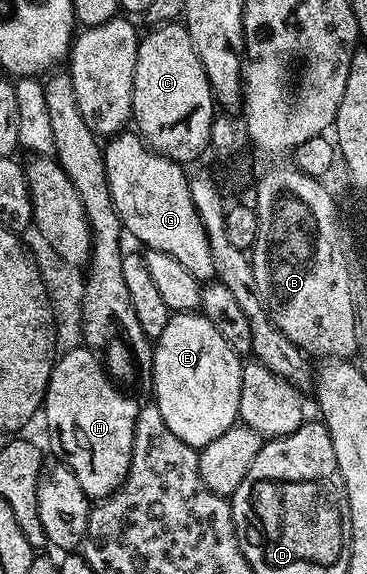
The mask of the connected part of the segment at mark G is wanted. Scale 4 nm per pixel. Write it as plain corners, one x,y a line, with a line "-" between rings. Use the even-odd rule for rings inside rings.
136,132
114,134
106,142
103,153
107,182
115,182
115,171
123,172
123,182
119,192
117,188
113,201
118,218
128,225
141,218
141,234
149,238
148,249
175,256
175,260
179,260
179,264
183,264
183,268
187,268
187,272
194,274
198,280
212,279
215,274
213,248
195,204
189,198
189,184
187,174
181,171
184,170
182,163
151,150
-
122,202
130,205
130,212
126,216

